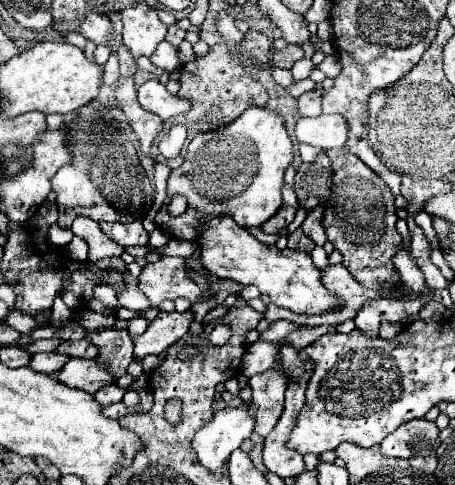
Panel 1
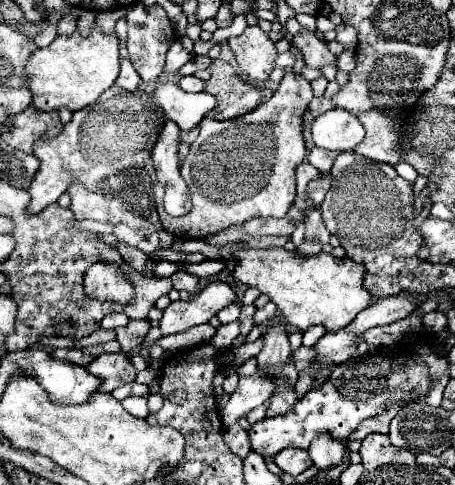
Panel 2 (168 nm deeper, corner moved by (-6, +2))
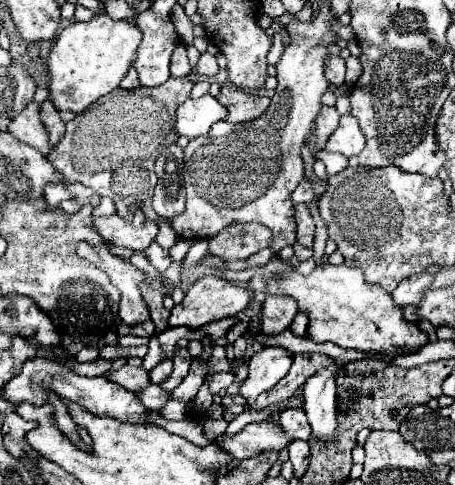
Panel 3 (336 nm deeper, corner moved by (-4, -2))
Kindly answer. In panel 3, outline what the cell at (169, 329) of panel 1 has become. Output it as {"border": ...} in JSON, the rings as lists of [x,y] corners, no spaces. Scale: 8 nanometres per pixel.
{"border":[[[214,275],[202,277],[188,289],[184,301],[170,311],[170,327],[184,325],[190,329],[198,329],[206,323],[212,323],[212,321],[218,321],[224,317],[232,317],[232,315],[244,311],[246,305],[250,303],[250,299],[252,299],[252,291],[248,291],[248,289],[232,285],[230,281],[224,281],[224,279],[214,277]]]}

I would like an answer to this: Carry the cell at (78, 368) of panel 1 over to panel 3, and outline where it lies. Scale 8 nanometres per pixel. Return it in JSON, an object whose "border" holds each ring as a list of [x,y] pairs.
{"border":[[[124,365],[118,371],[110,371],[106,373],[106,377],[114,383],[118,383],[120,387],[124,387],[126,391],[142,391],[150,379],[148,379],[148,371],[142,367],[132,367],[132,365]]]}

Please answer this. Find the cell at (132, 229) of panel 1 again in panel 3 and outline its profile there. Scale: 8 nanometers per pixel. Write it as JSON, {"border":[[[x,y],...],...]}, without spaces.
{"border":[[[152,243],[152,245],[144,251],[144,257],[146,257],[158,271],[166,271],[166,269],[170,267],[170,263],[172,263],[170,253],[168,253],[164,247],[160,247],[158,243]]]}

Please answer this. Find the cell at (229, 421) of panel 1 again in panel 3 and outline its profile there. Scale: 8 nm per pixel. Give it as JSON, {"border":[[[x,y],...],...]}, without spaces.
{"border":[[[264,347],[248,363],[248,377],[240,383],[240,397],[254,405],[258,395],[272,389],[290,369],[292,353],[282,347]]]}

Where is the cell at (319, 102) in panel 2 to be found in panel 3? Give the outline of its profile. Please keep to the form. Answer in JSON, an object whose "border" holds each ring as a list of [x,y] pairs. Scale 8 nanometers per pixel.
{"border":[[[322,107],[316,121],[314,121],[314,135],[316,135],[316,141],[318,141],[318,147],[322,149],[328,135],[338,127],[338,119],[340,119],[340,113],[336,107]]]}

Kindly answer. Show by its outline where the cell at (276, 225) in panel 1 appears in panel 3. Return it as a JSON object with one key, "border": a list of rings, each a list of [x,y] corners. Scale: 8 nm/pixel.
{"border":[[[234,223],[224,227],[218,235],[210,237],[208,253],[220,257],[222,261],[248,259],[250,255],[268,247],[274,233],[260,223]]]}

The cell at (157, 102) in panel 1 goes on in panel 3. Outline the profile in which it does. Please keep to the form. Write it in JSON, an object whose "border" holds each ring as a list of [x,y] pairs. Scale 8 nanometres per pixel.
{"border":[[[204,95],[200,99],[186,99],[176,109],[176,133],[188,139],[208,133],[212,123],[226,117],[226,107],[216,97]]]}

